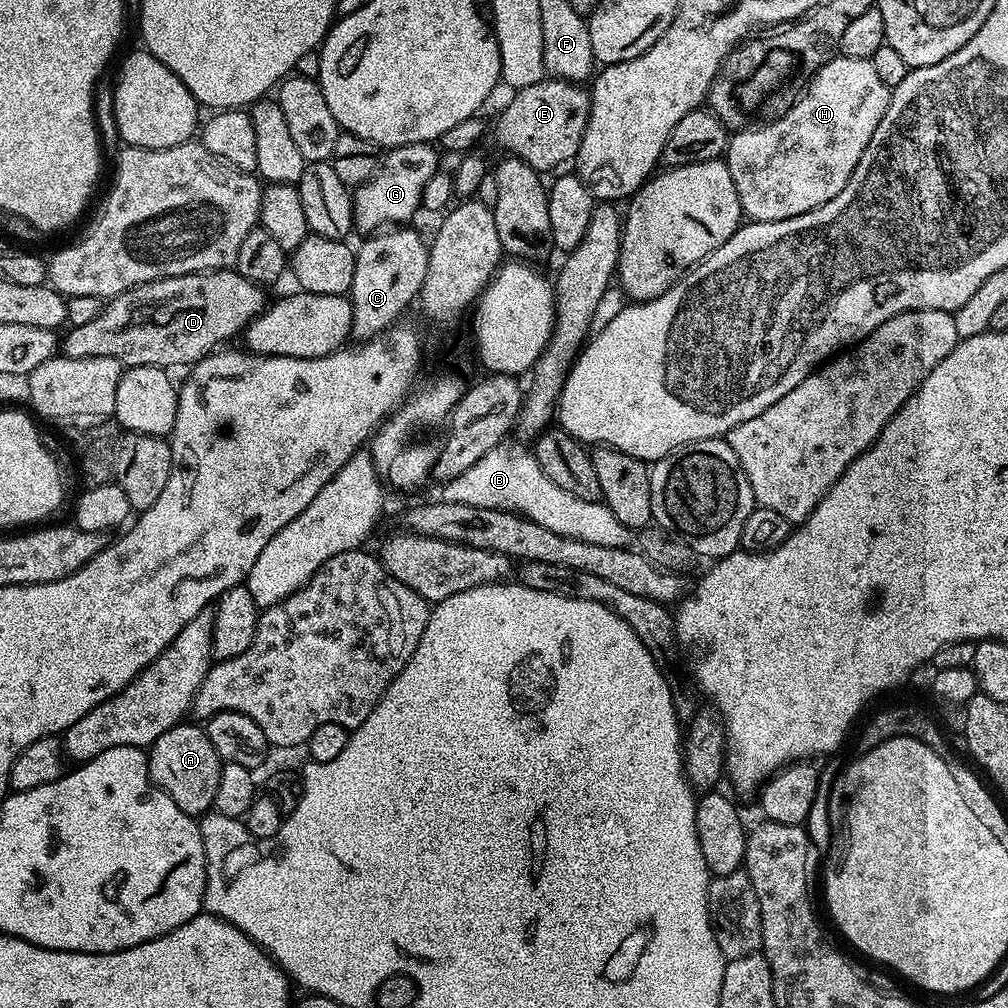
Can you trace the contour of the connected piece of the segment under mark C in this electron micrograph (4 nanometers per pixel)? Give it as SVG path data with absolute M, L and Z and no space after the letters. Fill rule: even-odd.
M392 226L369 235L361 248L355 249L352 301L352 336L357 341L369 340L387 328L393 327L400 316L419 297L426 282L428 269L427 239L423 240L412 226Z

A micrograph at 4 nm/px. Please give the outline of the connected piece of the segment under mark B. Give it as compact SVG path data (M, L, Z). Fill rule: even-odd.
M512 438L501 440L498 446L492 447L474 462L473 466L467 467L462 474L449 479L446 486L440 492L440 498L446 502L460 502L462 505L478 506L479 509L502 509L506 512L514 512L525 516L538 525L546 527L554 533L562 534L564 537L576 537L579 541L590 542L598 546L614 546L625 548L631 545L631 529L622 525L618 518L614 517L603 501L594 501L578 498L576 494L562 489L546 477L545 471L539 466L535 455L528 451Z

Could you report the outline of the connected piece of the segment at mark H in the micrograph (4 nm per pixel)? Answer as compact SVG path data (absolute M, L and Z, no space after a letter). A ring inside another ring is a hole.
M839 54L813 72L803 88L800 97L797 95L772 118L777 120L769 124L757 123L731 133L726 163L730 178L734 178L734 190L738 190L743 215L749 221L794 218L830 202L830 198L850 182L850 174L854 174L866 146L870 146L870 138L874 138L874 130L878 130L878 122L882 122L892 97L882 78L878 78L871 59L859 60Z

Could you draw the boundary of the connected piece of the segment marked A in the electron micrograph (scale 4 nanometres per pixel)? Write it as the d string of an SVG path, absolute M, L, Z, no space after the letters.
M188 723L174 725L151 744L147 749L148 772L152 775L153 784L174 798L174 806L178 806L178 810L187 816L200 818L214 805L222 761L214 746L210 746L207 731L199 723Z

